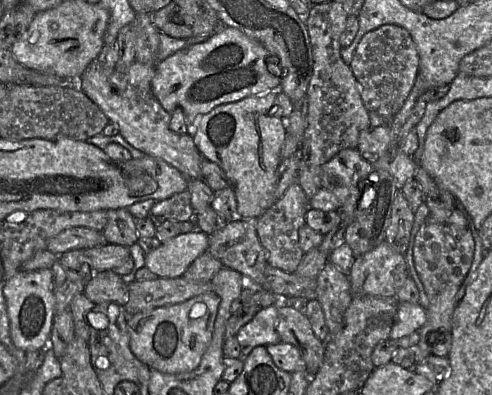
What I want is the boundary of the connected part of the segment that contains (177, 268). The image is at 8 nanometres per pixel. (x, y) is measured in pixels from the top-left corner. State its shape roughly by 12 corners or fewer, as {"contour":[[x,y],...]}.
{"contour":[[200,228],[145,255],[161,278],[182,277],[209,246]]}

